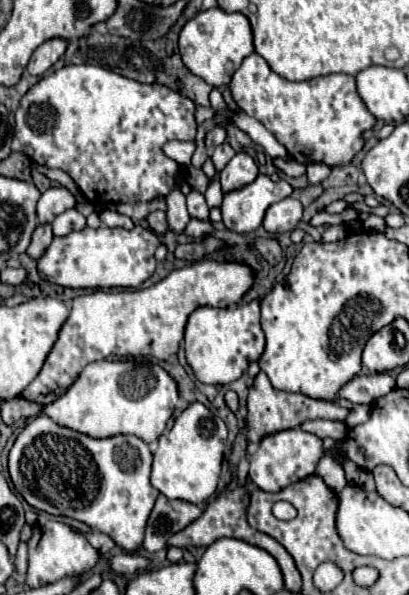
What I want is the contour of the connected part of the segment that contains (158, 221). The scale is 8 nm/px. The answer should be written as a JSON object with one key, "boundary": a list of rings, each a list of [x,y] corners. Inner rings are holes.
{"boundary":[[[163,210],[151,212],[151,214],[147,216],[147,222],[149,222],[149,226],[151,226],[157,234],[161,234],[161,236],[169,232],[169,224],[167,224],[167,220],[165,220],[165,212],[163,212]]]}

